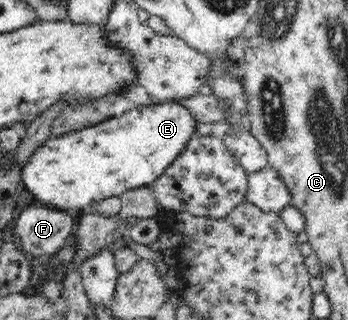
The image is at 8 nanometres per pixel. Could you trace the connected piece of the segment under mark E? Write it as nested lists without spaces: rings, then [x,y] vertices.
[[[181,100],[138,104],[121,116],[112,115],[98,124],[68,131],[59,137],[50,137],[20,170],[21,180],[34,194],[35,200],[58,208],[83,212],[94,200],[98,202],[110,196],[118,196],[132,188],[150,187],[187,150],[191,140],[198,136],[199,124],[197,116]]]

